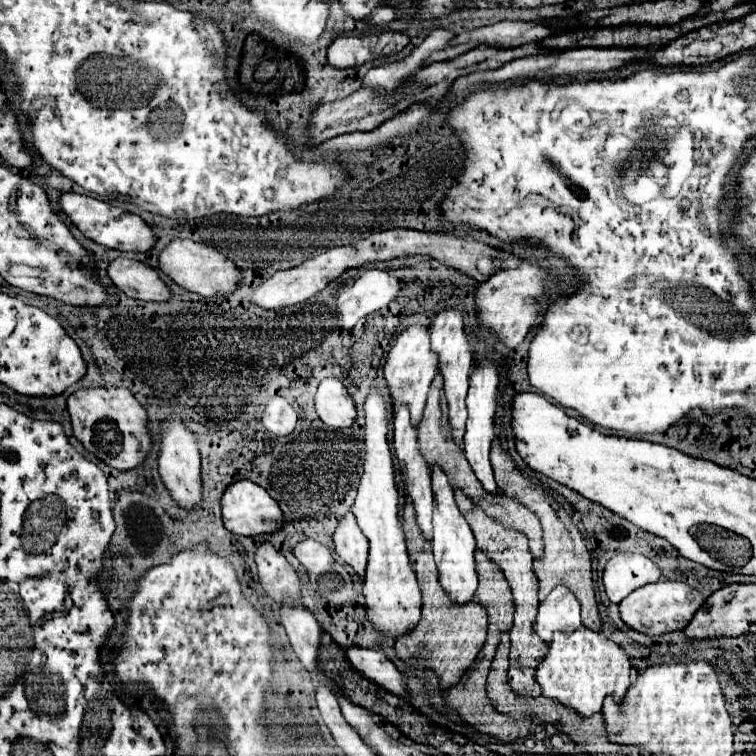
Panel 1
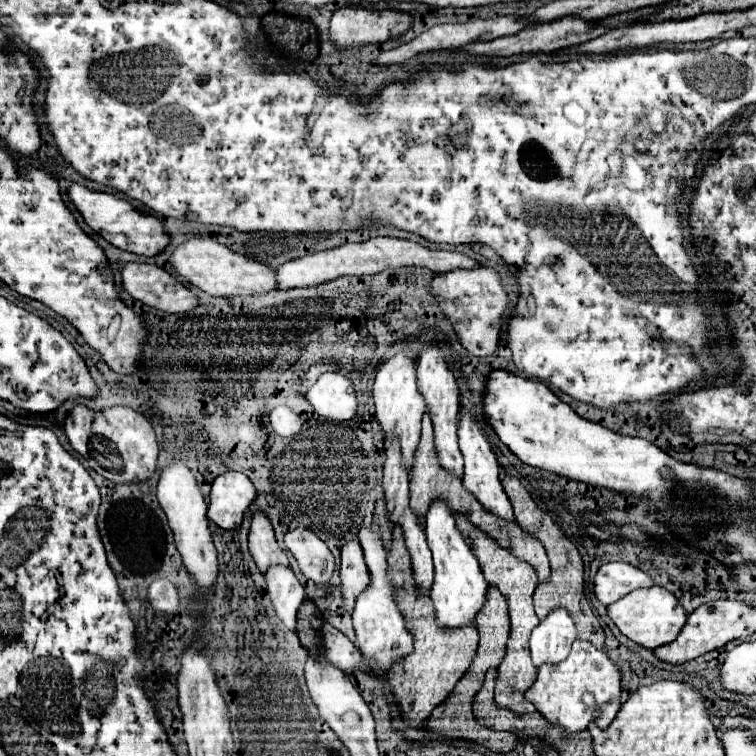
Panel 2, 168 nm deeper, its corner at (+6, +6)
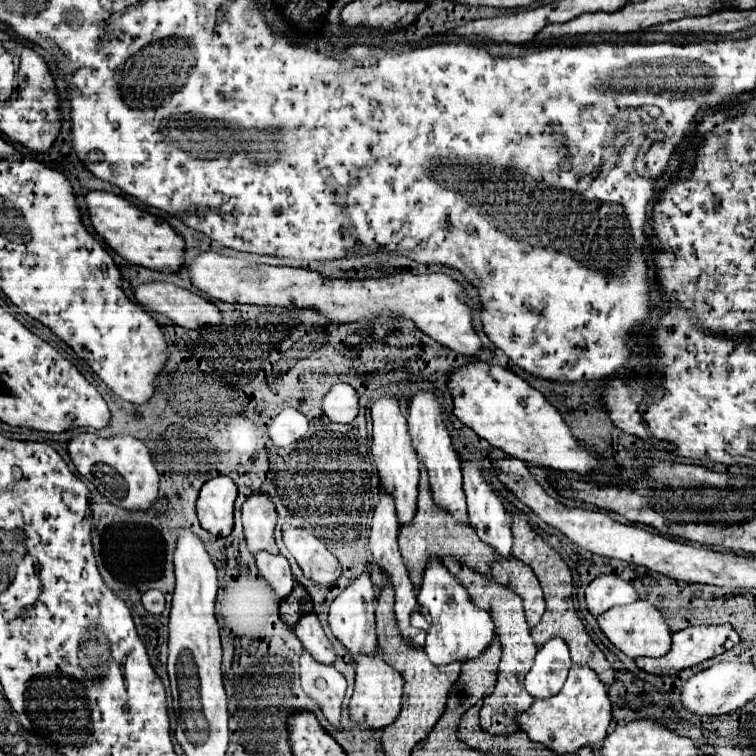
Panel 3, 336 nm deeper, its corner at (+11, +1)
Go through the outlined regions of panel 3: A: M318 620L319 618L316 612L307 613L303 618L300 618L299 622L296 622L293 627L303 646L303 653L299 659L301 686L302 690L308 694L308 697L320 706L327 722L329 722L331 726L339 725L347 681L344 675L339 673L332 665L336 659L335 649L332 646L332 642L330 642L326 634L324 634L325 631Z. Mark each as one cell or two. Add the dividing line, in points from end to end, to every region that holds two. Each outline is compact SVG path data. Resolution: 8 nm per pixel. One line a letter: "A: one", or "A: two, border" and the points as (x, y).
A: two, border (303, 650), (307, 650), (320, 662), (331, 665)

